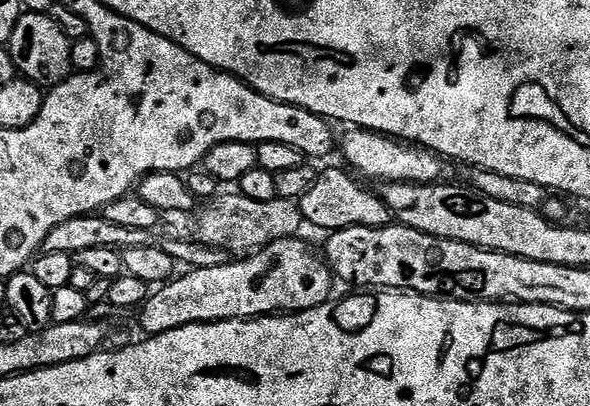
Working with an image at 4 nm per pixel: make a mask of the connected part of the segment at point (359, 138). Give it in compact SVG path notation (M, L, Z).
M350 128L340 138L340 154L346 157L345 165L357 172L363 179L375 178L378 184L387 182L419 182L422 186L438 184L443 181L443 159L434 151L395 140L384 134L375 134L373 130Z

